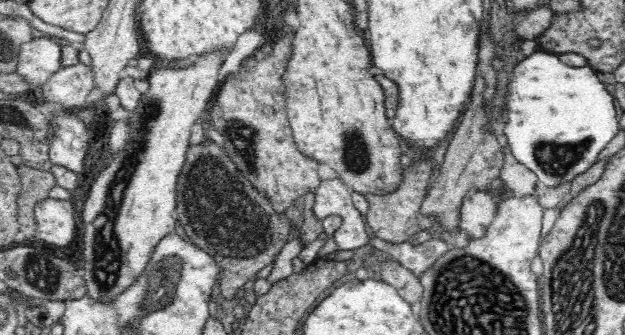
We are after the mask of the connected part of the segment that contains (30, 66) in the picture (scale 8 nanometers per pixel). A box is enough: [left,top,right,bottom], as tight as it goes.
[16,38,62,87]

